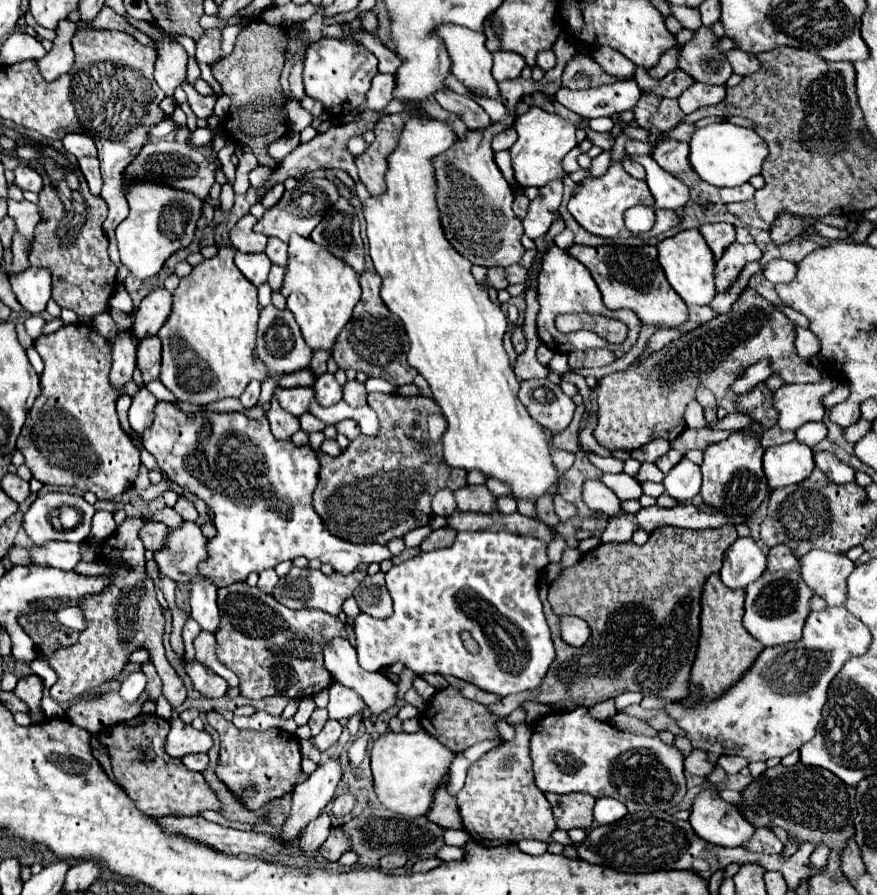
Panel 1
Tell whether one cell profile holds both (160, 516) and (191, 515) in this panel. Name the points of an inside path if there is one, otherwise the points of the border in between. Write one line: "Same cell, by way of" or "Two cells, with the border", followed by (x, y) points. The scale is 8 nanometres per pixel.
Two cells, with the border (174, 507), (175, 511), (177, 511), (177, 513), (181, 515), (184, 521)

